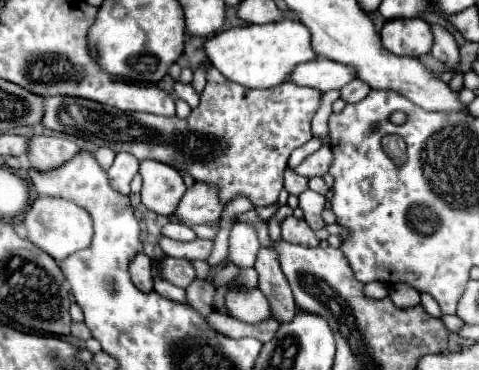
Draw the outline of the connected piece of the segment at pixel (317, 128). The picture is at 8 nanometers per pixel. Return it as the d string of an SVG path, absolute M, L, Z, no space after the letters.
M332 92L332 94L326 94L322 96L322 106L320 110L316 112L314 120L312 120L312 136L318 138L320 142L326 142L328 140L328 116L332 112L332 102L338 98L340 94L338 92Z

